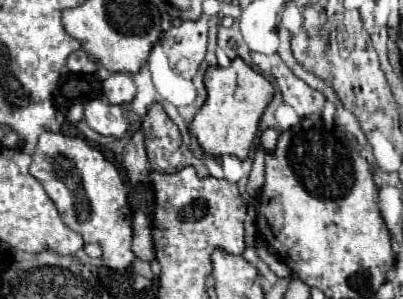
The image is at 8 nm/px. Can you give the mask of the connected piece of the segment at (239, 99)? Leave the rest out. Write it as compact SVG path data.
M234 59L232 65L226 69L208 67L204 85L208 91L208 99L190 123L190 133L196 135L198 143L208 155L234 155L242 161L248 159L258 133L260 117L274 97L272 83L256 73L252 67L248 67L242 59Z

